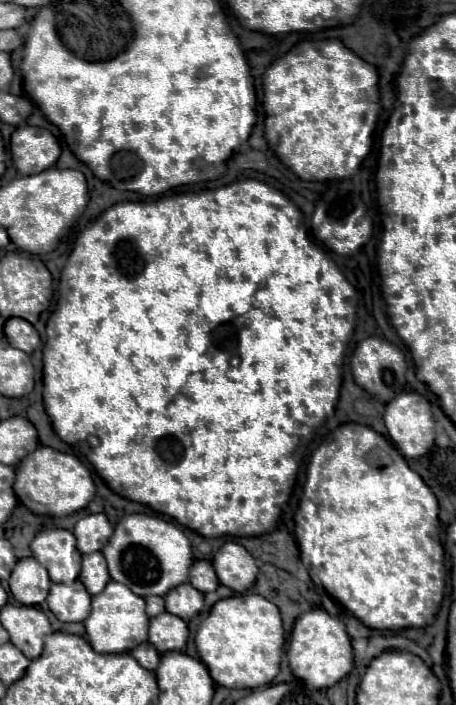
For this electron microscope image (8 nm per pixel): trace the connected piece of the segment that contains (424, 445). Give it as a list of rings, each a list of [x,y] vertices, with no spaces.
[[[403,390],[393,402],[387,402],[383,420],[393,444],[405,458],[419,458],[433,446],[433,416],[425,396]]]

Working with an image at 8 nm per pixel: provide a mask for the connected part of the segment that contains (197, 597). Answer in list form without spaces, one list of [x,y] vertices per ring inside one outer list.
[[[185,582],[173,588],[165,596],[165,608],[167,612],[189,622],[193,616],[197,616],[203,610],[203,594],[197,588],[193,588],[189,582]]]

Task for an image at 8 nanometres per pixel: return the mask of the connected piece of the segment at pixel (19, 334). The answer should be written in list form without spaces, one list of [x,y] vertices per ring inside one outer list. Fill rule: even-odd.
[[[9,318],[5,322],[5,336],[13,348],[19,348],[27,354],[31,354],[39,344],[39,332],[23,318]]]

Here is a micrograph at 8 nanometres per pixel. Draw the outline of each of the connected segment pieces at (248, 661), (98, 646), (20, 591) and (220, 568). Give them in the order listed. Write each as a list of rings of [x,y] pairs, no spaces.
[[[243,594],[219,600],[207,620],[201,622],[195,646],[209,668],[211,678],[227,688],[257,688],[279,674],[285,636],[279,608],[259,594]]]
[[[109,582],[105,590],[91,598],[91,614],[85,620],[87,640],[97,652],[129,652],[147,640],[149,616],[145,614],[145,600],[133,594],[125,584]]]
[[[21,558],[13,568],[9,588],[17,602],[35,606],[47,598],[51,580],[47,576],[47,570],[35,558]]]
[[[225,542],[213,558],[213,568],[223,586],[235,592],[243,592],[253,586],[257,578],[257,564],[245,546],[237,542]]]

